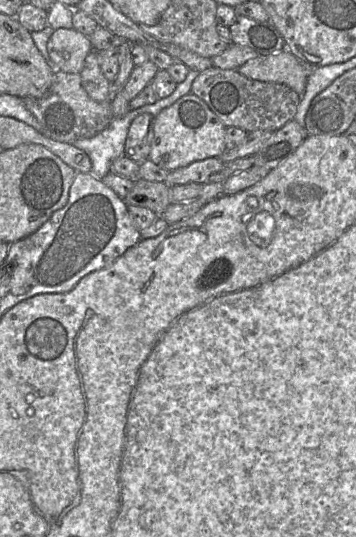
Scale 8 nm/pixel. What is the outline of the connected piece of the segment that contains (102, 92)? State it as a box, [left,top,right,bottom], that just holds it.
[80,49,112,102]

